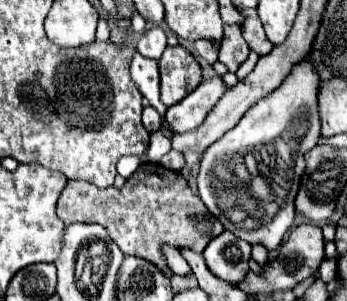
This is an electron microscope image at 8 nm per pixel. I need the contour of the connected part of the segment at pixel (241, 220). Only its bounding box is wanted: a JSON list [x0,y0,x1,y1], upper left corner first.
[199,60,321,250]

